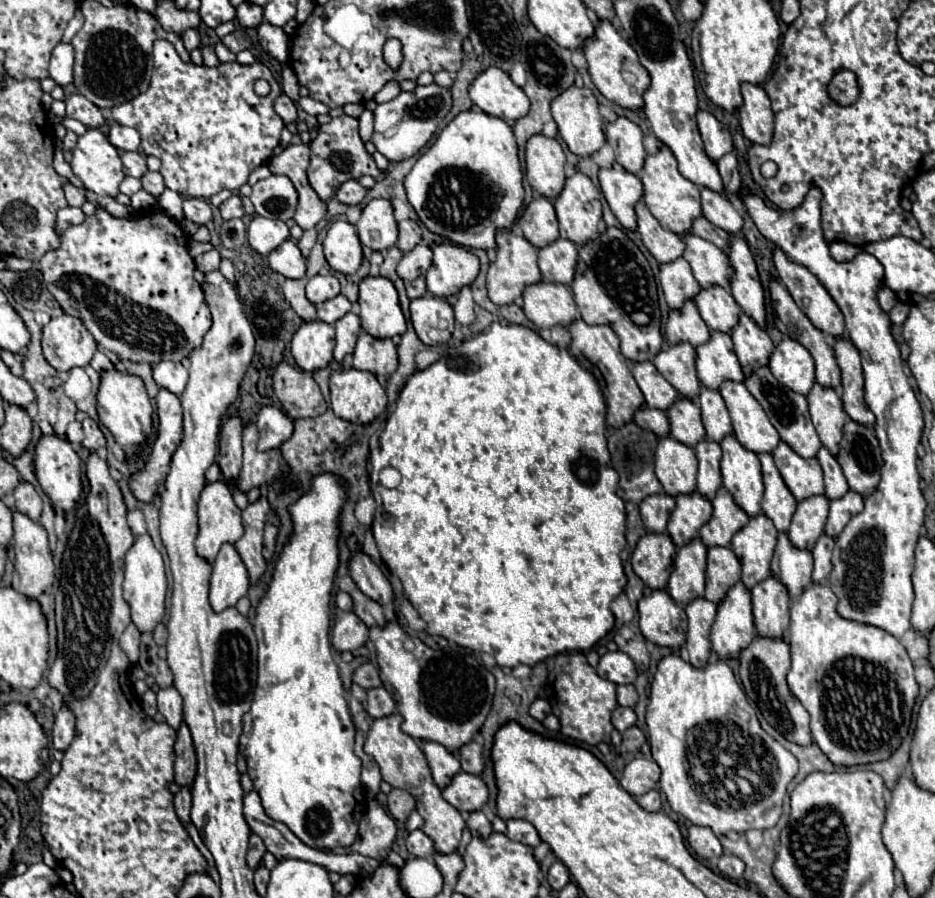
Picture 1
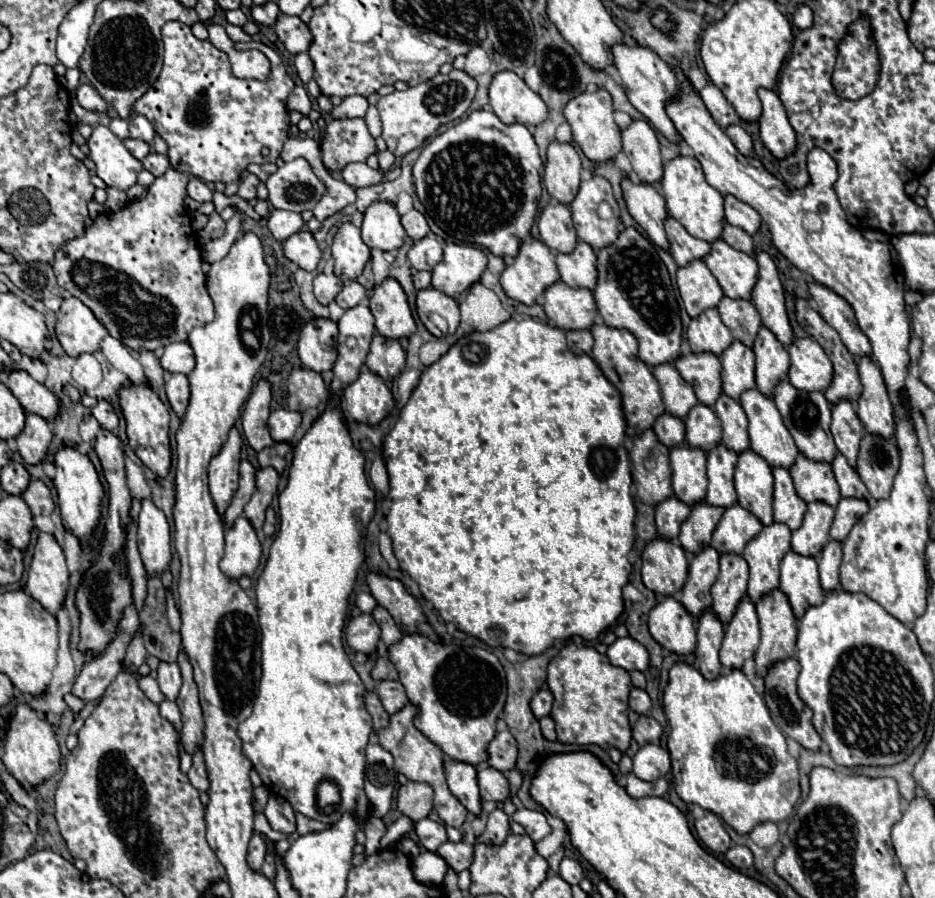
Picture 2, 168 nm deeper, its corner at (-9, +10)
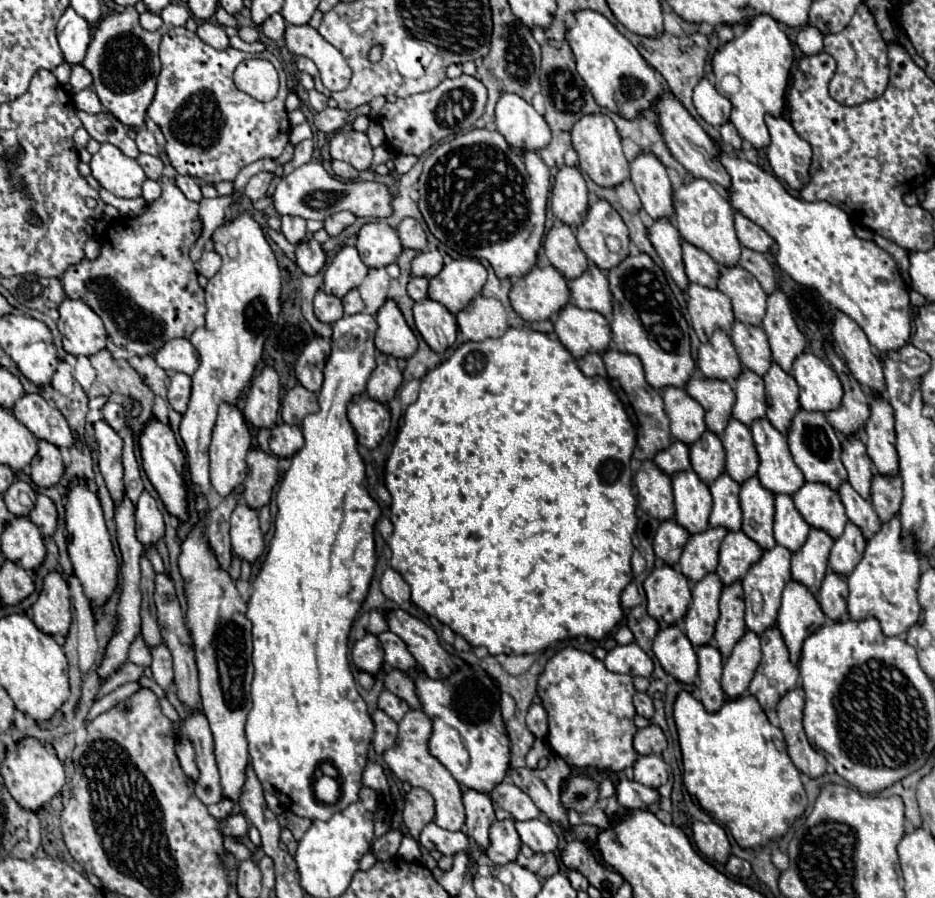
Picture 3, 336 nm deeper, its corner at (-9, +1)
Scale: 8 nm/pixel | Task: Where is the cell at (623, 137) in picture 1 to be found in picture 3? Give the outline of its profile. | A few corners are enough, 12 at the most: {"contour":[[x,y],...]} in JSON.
{"contour":[[654,153],[630,161],[630,179],[652,219],[672,215],[672,185]]}

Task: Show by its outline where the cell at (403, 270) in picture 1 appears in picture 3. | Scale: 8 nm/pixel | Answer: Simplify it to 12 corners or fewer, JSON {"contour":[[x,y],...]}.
{"contour":[[438,249],[420,251],[412,261],[412,275],[436,277],[442,271]]}

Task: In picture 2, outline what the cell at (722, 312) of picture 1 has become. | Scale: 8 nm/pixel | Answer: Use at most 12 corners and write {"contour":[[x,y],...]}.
{"contour":[[724,296],[722,322],[734,340],[752,348],[762,326],[752,302]]}

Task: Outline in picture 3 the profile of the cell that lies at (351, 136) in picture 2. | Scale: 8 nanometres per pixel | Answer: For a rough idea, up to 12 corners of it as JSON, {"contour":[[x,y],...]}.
{"contour":[[338,131],[330,139],[332,159],[358,171],[370,169],[366,133]]}

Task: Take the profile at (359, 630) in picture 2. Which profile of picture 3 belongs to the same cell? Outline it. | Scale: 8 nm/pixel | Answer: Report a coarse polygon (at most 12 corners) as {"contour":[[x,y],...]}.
{"contour":[[368,633],[354,643],[352,661],[376,675],[382,667],[382,647]]}

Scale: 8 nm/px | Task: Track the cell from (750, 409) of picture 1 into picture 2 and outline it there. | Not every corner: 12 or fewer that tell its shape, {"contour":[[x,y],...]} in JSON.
{"contour":[[756,388],[740,396],[752,450],[772,468],[800,454],[774,402]]}

